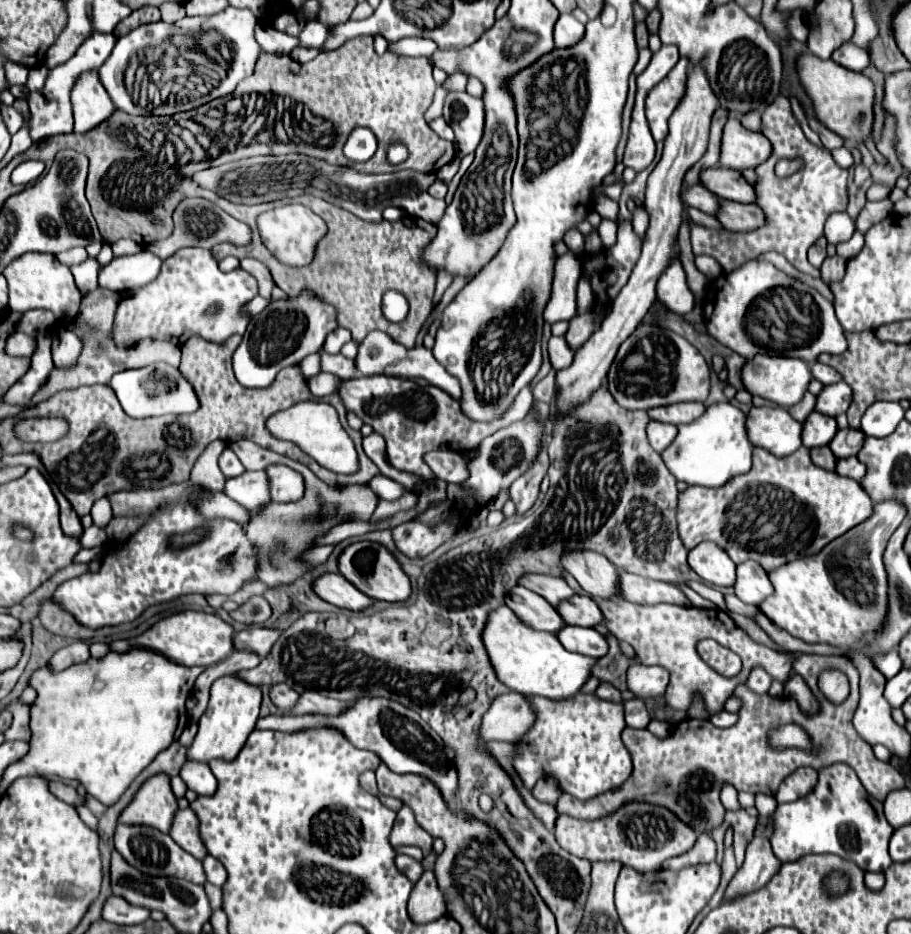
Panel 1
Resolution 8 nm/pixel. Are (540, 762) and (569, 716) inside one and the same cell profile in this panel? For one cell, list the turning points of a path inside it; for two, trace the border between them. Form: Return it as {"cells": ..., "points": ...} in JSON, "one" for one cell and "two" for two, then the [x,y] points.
{"cells":"one","points":[[559,741]]}

